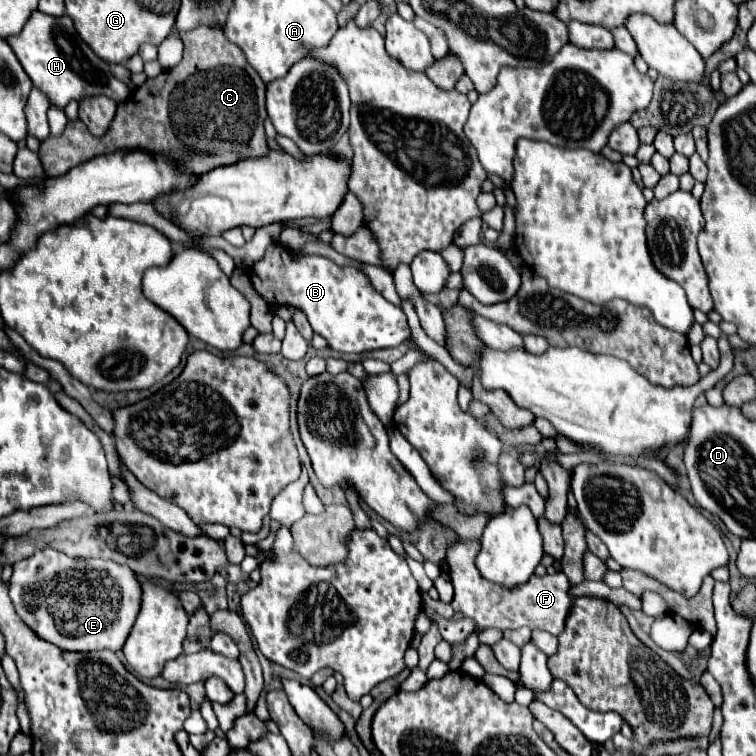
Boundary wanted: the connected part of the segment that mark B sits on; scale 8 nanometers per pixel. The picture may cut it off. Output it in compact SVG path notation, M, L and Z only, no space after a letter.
M279 242L269 244L265 256L251 266L251 284L257 294L269 302L271 308L281 304L295 306L305 312L315 334L323 336L329 346L341 354L361 354L377 348L395 348L411 336L407 316L401 308L385 300L371 284L371 280L355 266L339 266L325 256L293 256L289 248Z

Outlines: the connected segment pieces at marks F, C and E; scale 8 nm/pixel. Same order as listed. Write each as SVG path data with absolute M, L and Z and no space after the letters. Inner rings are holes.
M459 538L457 542L447 546L447 562L449 562L450 580L455 588L455 596L451 601L451 606L455 612L459 612L465 618L475 620L475 632L463 642L453 646L453 660L449 662L451 670L457 670L465 658L471 658L479 646L479 630L485 628L497 628L497 630L509 630L509 628L521 628L527 626L531 630L545 630L549 634L561 634L565 630L565 618L569 616L569 610L573 608L575 596L569 594L571 582L565 578L563 572L555 574L545 574L543 578L533 576L527 584L513 586L511 590L505 586L497 586L497 582L485 582L481 578L481 572L475 566L479 550L479 540L471 538Z
M199 26L191 32L179 34L183 40L183 60L177 66L183 66L183 70L165 70L157 78L147 80L143 86L135 88L129 100L117 104L115 118L109 126L109 130L101 138L93 138L85 124L77 120L69 120L65 126L65 132L59 138L47 138L41 142L39 156L45 166L45 174L49 178L61 176L67 170L75 168L81 162L87 162L99 154L109 154L115 150L145 150L153 154L167 156L175 166L181 166L185 170L191 170L195 174L209 172L219 166L235 164L241 158L257 158L269 154L269 146L265 140L265 82L261 82L261 76L249 68L249 62L245 62L245 54L241 54L239 46L233 46L223 34L221 28L209 28Z
M45 548L35 552L33 556L21 560L13 568L9 596L17 614L23 622L43 640L59 646L61 650L71 652L95 652L109 648L113 652L121 650L131 626L141 608L141 582L129 566L111 562L111 560L85 560L85 558L69 558L65 552Z

